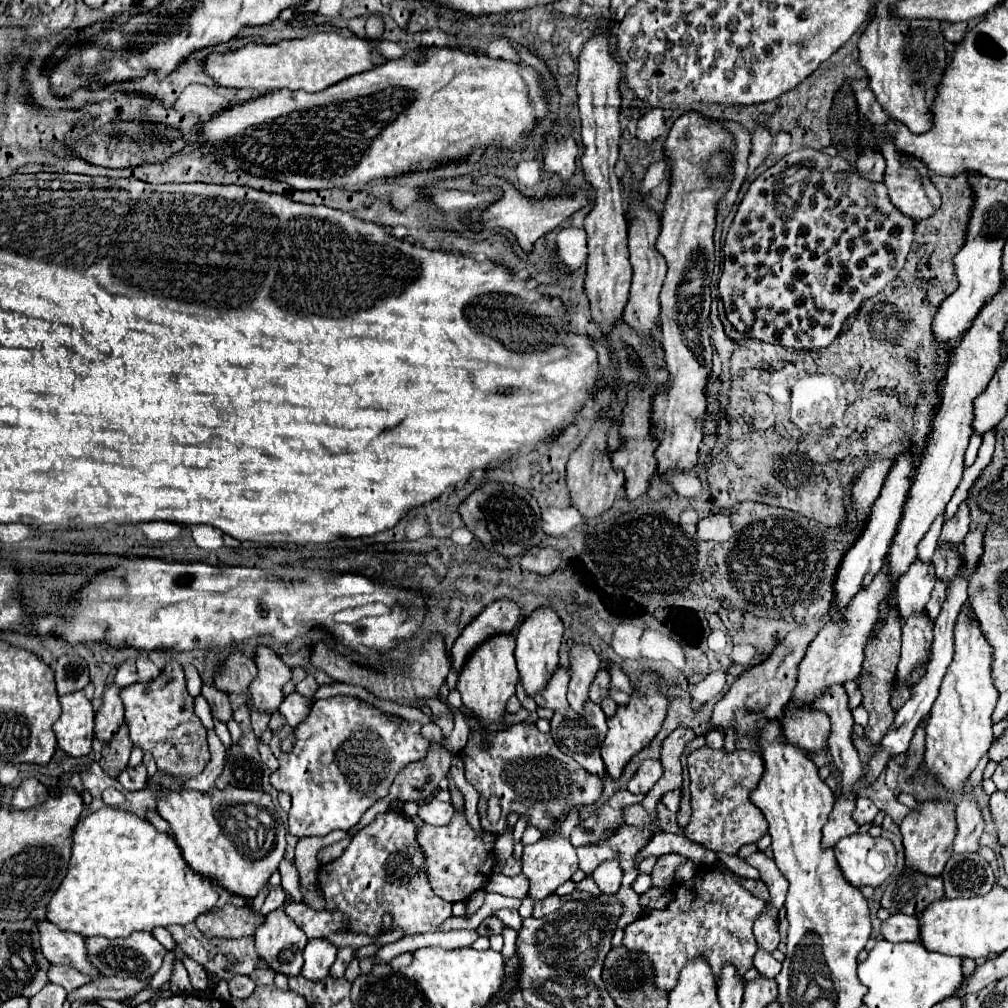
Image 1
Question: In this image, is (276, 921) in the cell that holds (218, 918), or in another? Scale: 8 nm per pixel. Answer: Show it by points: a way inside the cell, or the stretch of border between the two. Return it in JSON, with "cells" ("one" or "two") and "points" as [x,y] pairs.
{"cells":"two","points":[[254,936],[256,929],[258,929],[258,927],[261,927],[264,924],[265,916]]}

